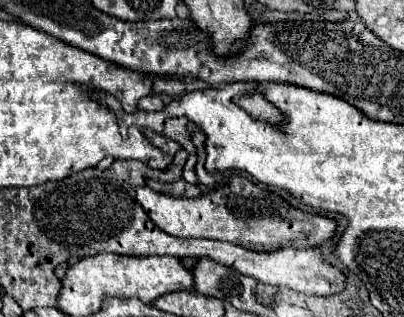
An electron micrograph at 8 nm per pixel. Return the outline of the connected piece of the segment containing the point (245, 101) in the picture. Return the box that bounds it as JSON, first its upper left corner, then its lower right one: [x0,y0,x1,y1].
[234,92,284,126]

